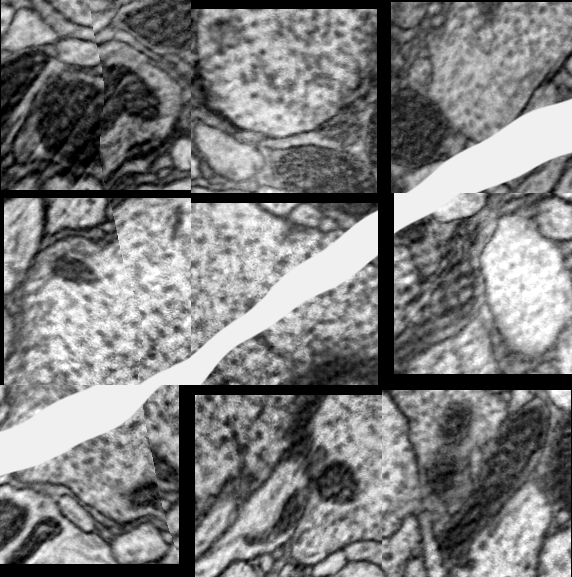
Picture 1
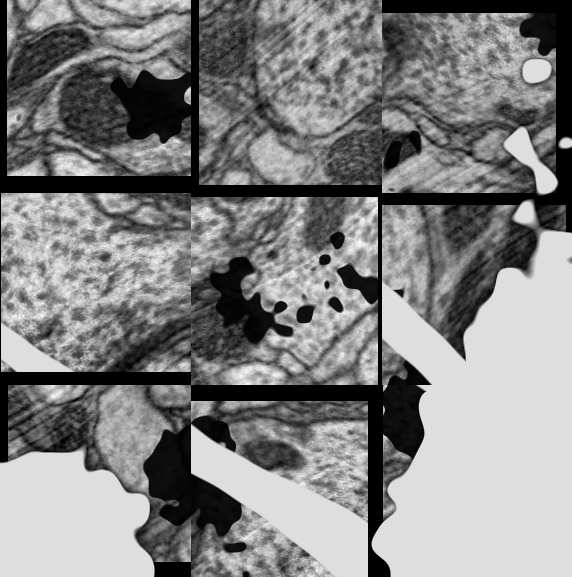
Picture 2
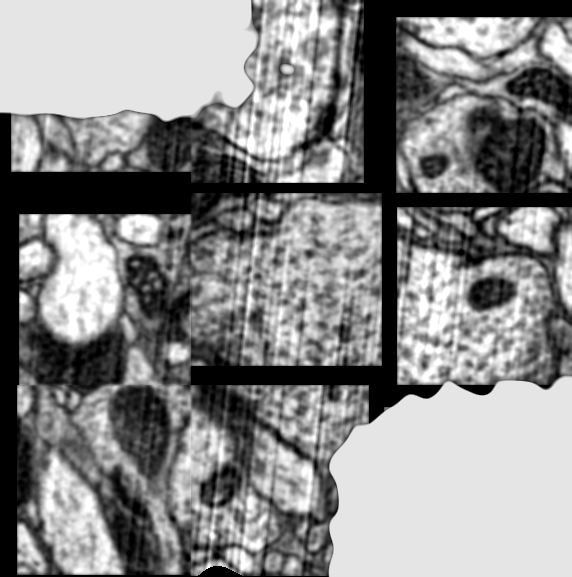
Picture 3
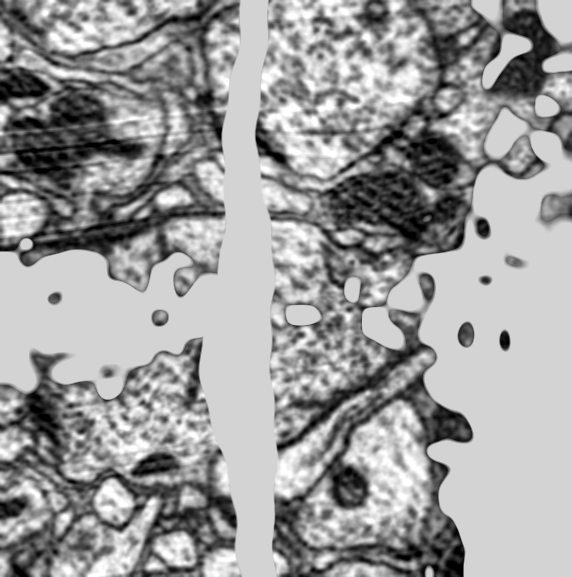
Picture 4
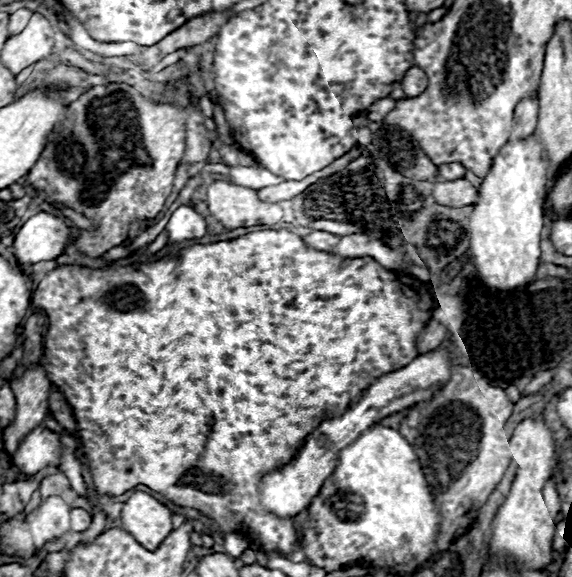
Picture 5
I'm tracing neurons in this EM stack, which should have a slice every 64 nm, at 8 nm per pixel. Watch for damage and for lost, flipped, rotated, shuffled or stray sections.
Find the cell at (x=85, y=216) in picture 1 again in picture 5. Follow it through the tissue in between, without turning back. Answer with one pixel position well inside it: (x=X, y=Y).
(x=44, y=237)

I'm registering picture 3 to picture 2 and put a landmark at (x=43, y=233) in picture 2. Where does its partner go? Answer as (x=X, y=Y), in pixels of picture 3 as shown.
(x=332, y=243)

